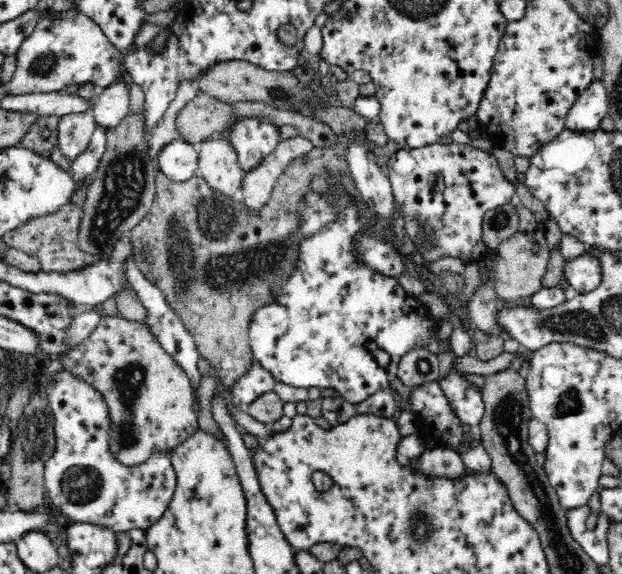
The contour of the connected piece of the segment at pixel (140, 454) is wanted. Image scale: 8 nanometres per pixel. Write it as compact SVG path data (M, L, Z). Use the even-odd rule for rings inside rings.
M120 315L103 316L89 338L61 359L65 370L103 396L111 427L108 448L122 465L142 465L156 448L170 454L198 427L190 377L163 350L145 323L131 322Z

